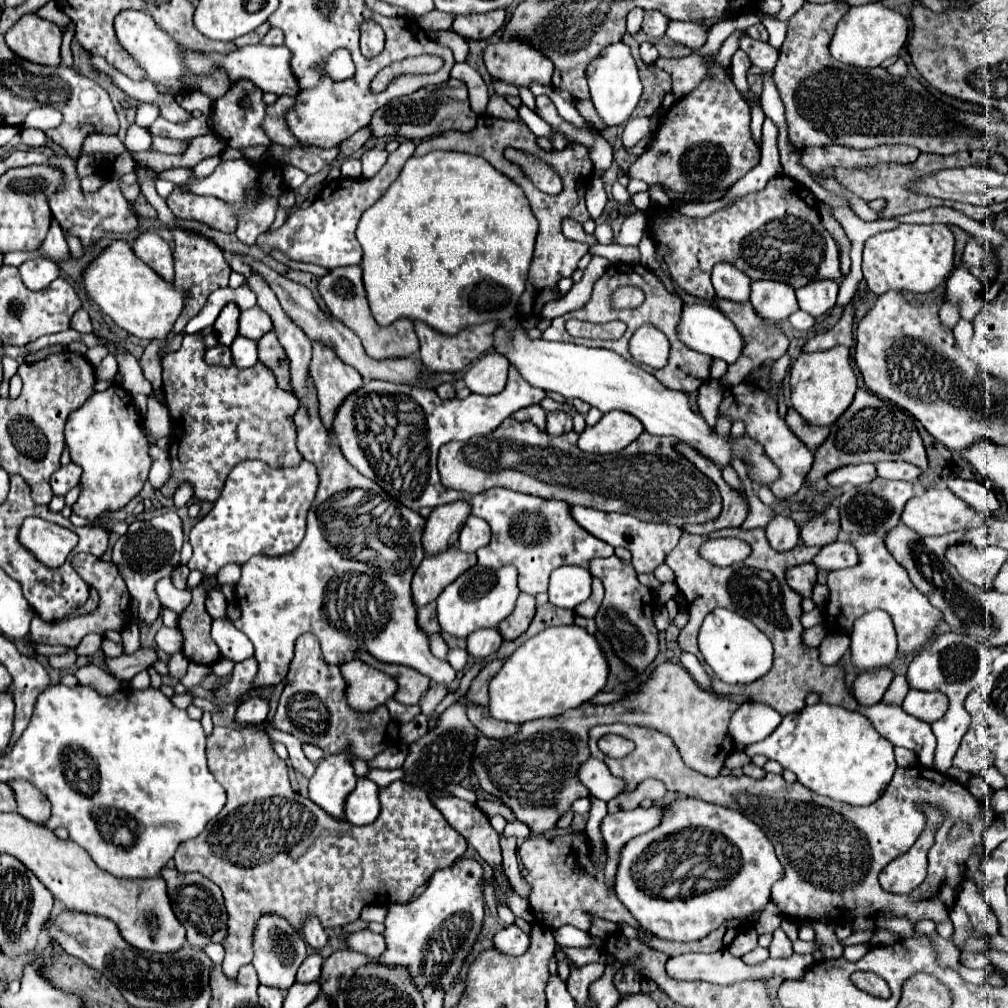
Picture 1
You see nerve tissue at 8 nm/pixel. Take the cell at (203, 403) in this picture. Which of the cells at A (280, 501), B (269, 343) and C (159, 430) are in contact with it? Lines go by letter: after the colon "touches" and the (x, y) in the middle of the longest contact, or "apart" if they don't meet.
A: touches (255, 459)
B: touches (275, 377)
C: touches (169, 417)

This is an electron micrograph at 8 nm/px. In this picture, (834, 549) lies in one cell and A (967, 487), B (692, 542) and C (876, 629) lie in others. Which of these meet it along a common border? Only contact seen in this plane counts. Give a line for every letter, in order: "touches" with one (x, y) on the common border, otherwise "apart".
A: apart
B: touches (816, 555)
C: apart

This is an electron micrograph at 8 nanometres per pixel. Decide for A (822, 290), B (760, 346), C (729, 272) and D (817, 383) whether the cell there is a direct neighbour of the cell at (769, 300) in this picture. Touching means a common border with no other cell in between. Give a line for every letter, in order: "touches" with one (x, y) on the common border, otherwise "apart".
A: touches (796, 298)
B: touches (760, 315)
C: touches (750, 290)
D: apart

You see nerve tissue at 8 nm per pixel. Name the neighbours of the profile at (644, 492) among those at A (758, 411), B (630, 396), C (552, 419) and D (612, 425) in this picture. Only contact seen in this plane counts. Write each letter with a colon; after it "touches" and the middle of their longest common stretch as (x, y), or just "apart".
A: apart
B: touches (661, 436)
C: touches (557, 435)
D: touches (606, 453)

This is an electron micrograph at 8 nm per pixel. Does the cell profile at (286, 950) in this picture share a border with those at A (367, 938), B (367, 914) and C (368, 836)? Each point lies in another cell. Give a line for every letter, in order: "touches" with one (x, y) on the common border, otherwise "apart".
A: apart
B: apart
C: touches (256, 923)

